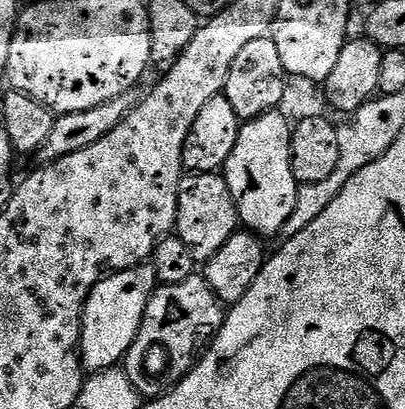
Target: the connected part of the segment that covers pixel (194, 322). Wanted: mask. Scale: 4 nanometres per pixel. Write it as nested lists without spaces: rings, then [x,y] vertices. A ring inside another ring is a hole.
[[[195,273],[179,285],[161,285],[147,301],[147,309],[141,318],[139,333],[125,355],[123,368],[137,391],[145,389],[145,358],[153,347],[162,347],[169,354],[169,367],[178,376],[186,375],[199,362],[199,356],[208,348],[225,323],[226,304],[207,285],[204,274]]]

